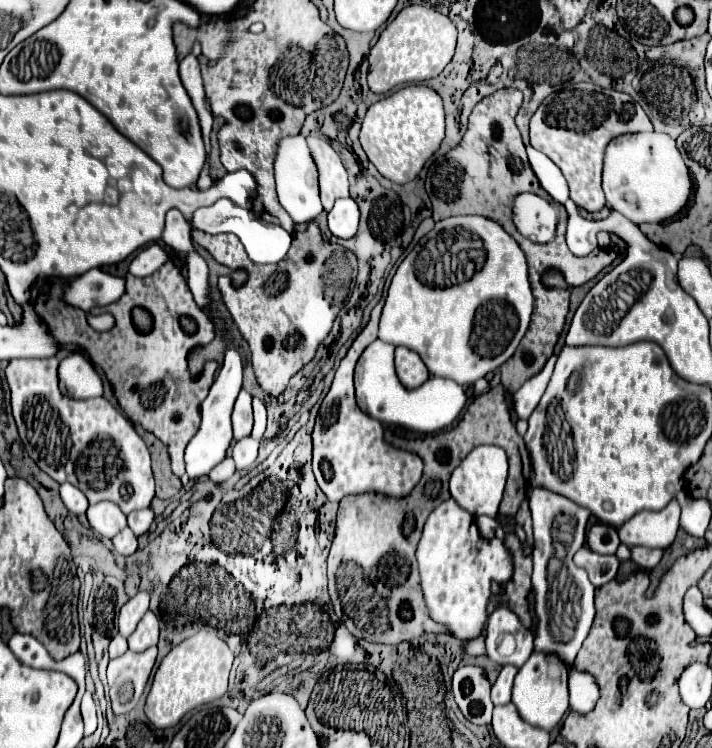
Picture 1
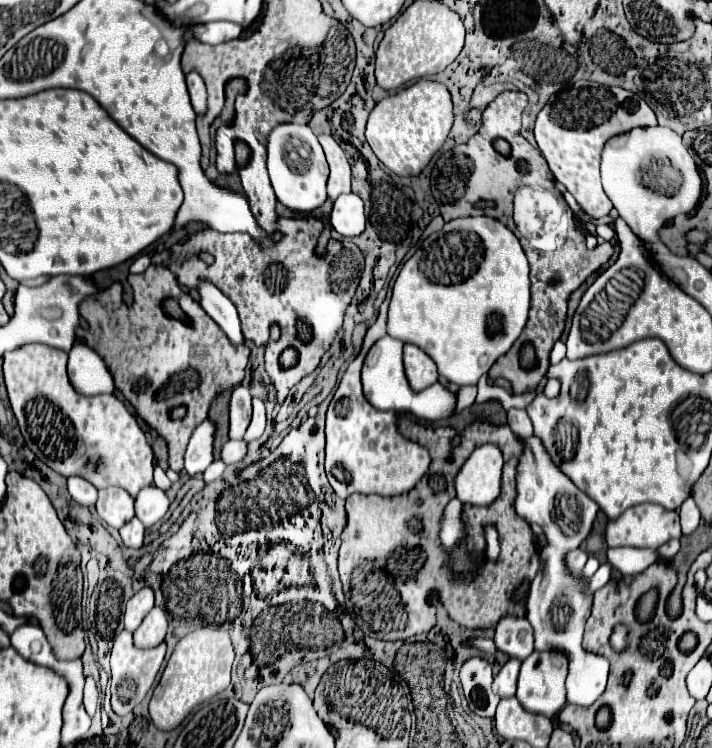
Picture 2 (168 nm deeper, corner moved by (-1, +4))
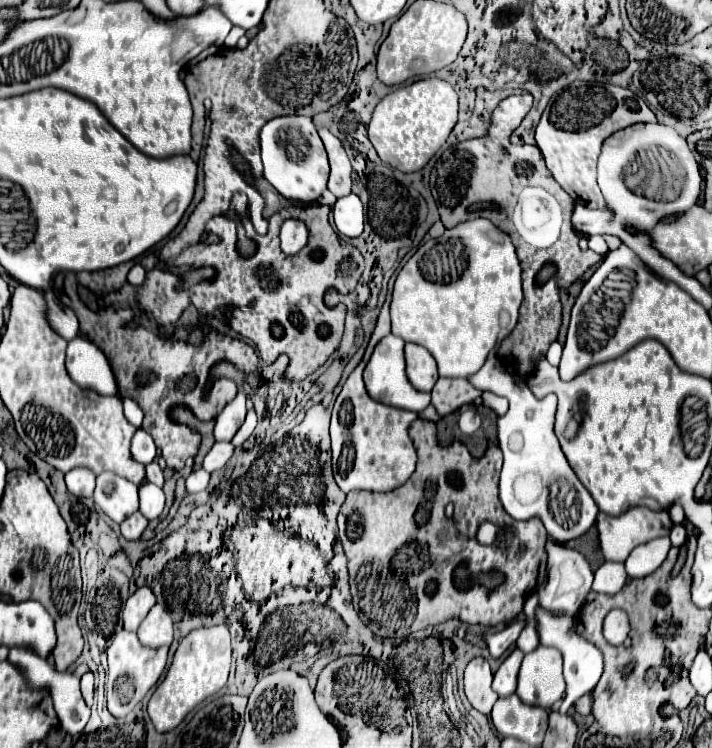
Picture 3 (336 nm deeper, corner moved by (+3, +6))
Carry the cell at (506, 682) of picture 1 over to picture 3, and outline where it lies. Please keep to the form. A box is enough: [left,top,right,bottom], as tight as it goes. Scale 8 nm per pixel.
[492,650,524,696]

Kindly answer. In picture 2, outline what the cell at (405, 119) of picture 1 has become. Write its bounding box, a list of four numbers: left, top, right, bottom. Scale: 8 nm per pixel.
[366,80,452,176]

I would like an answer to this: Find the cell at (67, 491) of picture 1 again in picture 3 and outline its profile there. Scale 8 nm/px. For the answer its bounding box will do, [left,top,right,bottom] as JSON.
[66,468,94,498]

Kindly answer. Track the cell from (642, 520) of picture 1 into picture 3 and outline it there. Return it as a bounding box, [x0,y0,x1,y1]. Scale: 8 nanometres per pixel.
[596,506,674,562]

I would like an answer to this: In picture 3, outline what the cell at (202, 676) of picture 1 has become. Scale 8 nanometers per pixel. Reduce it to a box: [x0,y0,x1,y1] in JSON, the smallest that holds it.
[148,624,232,732]

